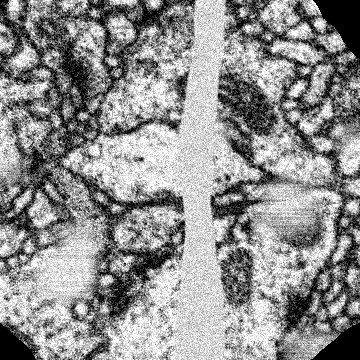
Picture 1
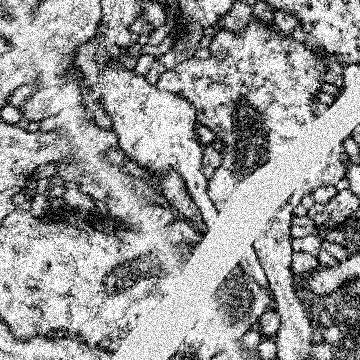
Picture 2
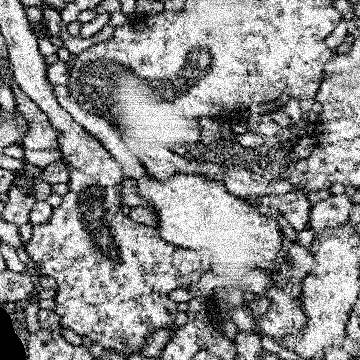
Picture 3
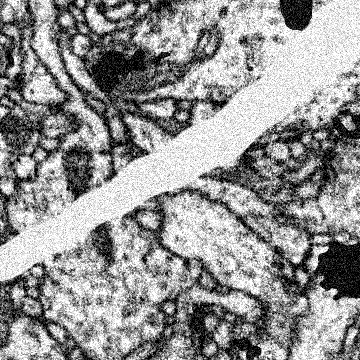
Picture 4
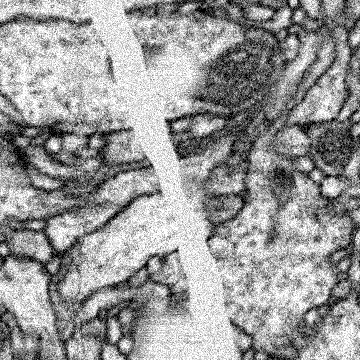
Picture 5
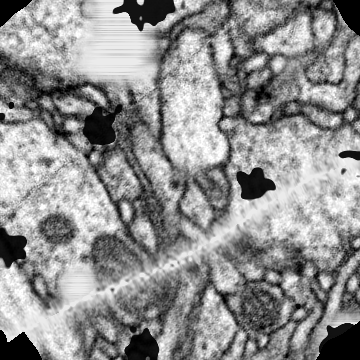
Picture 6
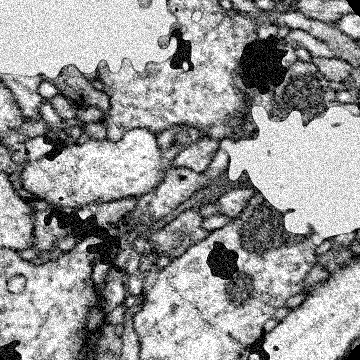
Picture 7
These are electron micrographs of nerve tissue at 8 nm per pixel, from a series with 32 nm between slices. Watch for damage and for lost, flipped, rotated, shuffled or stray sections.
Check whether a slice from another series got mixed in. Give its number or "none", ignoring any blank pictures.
none

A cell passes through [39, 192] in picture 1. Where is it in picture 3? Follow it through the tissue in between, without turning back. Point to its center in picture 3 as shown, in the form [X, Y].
[296, 208]

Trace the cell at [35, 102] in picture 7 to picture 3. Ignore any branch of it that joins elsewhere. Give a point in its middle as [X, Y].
[248, 349]

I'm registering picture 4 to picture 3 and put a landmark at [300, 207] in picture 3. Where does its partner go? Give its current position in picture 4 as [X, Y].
[303, 245]

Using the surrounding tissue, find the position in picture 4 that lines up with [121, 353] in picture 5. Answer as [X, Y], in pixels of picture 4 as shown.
[214, 357]

